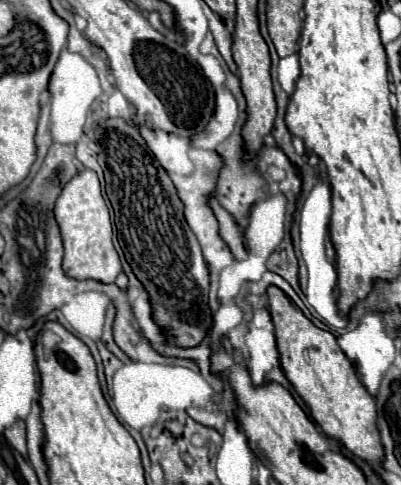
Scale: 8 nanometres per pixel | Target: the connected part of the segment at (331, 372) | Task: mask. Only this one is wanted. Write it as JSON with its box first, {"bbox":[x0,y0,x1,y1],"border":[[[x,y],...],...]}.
{"bbox":[266,285,384,465],"border":[[[276,285],[268,287],[266,297],[284,375],[294,385],[298,395],[310,405],[312,417],[328,437],[340,439],[352,455],[380,465],[384,451],[376,427],[374,397],[368,395],[364,383],[360,383],[360,377],[352,371],[352,363],[348,363],[348,357],[340,351],[336,337],[330,331],[316,327]]]}

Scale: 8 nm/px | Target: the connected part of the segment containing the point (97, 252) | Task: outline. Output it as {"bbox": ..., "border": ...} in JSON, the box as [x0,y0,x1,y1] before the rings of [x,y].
{"bbox":[54,171,122,283],"border":[[[80,171],[60,193],[54,209],[56,221],[60,225],[64,241],[64,263],[62,269],[74,279],[98,279],[102,283],[114,283],[122,271],[118,253],[112,245],[112,221],[106,201],[102,197],[102,187],[96,171]]]}

